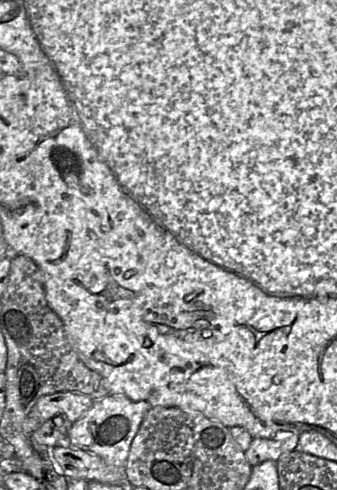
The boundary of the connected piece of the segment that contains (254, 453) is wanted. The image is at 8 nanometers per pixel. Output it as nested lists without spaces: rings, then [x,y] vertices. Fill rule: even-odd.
[[[284,433],[276,438],[254,437],[249,448],[244,452],[251,466],[256,466],[266,460],[277,460],[284,454],[296,450],[299,435]]]

